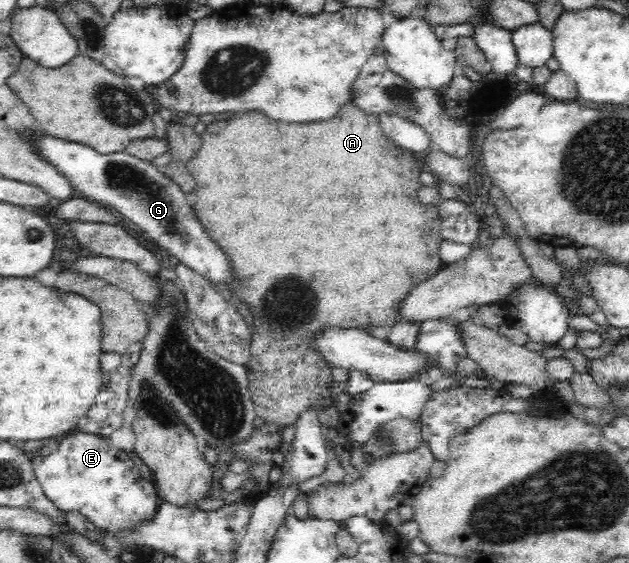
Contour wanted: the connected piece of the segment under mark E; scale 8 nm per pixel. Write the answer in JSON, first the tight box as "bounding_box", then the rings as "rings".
{"bounding_box":[31,432,160,540],"rings":[[[78,432],[66,434],[57,450],[47,456],[31,454],[31,463],[44,495],[62,514],[82,513],[100,533],[120,540],[126,532],[136,532],[142,523],[149,523],[160,501],[152,481],[142,478],[127,453],[112,447],[108,437]]]}

